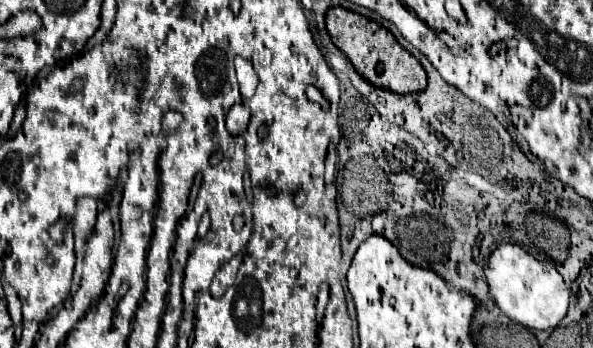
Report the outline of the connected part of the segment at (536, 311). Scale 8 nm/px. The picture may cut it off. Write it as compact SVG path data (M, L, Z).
M500 244L488 258L484 266L484 276L490 288L490 294L496 306L506 312L514 322L530 328L530 330L550 330L556 328L558 322L566 316L570 292L562 280L562 276L550 268L550 272L528 252L514 244Z

